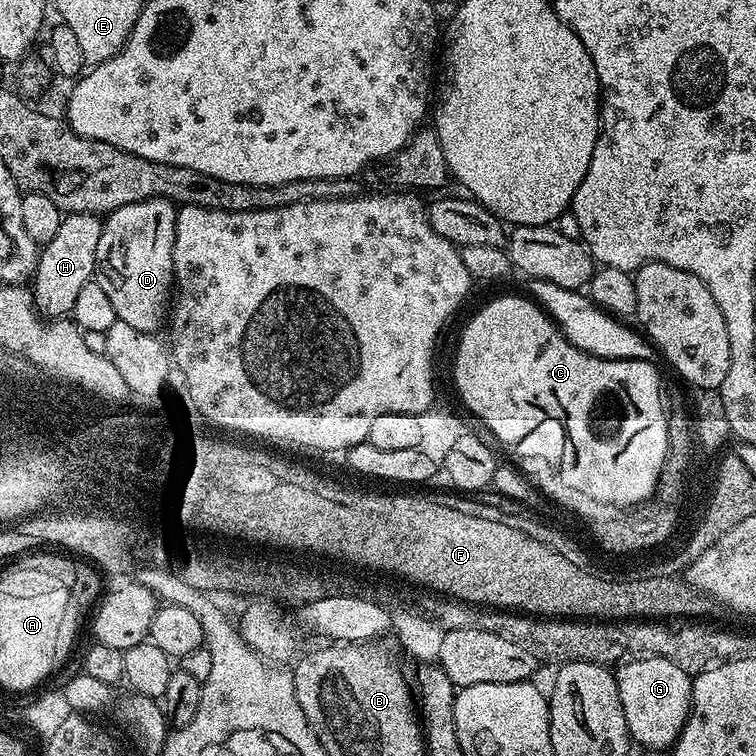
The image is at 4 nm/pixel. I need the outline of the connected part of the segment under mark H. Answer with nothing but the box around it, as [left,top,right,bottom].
[30,212,102,318]

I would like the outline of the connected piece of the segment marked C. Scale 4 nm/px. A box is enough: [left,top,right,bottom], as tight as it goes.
[456,295,666,502]

